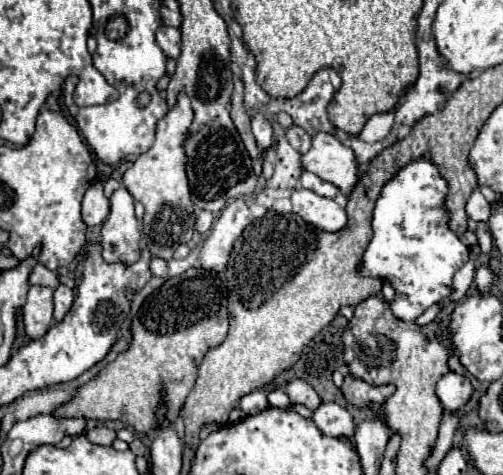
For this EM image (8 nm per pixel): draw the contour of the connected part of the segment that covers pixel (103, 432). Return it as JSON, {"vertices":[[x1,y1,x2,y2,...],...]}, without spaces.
{"vertices":[[99,425,91,431,87,431,87,439,95,445,111,445,115,441,115,437,117,437,117,433,105,425]]}

